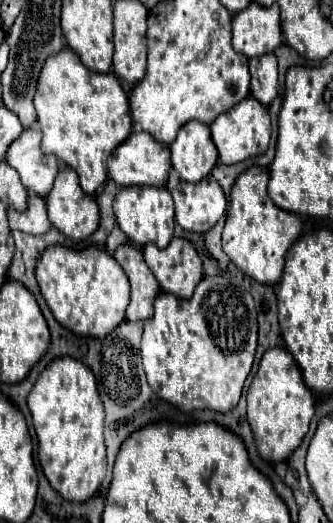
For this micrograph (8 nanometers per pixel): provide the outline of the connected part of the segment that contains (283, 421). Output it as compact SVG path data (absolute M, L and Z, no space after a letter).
M269 348L261 358L259 370L253 376L247 394L247 420L259 456L265 462L285 462L301 444L313 418L313 394L301 380L293 356L285 348Z

